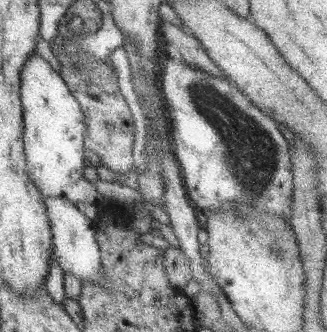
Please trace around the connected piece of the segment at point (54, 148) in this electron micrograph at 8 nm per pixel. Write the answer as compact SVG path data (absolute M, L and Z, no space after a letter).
M39 52L28 55L20 73L20 99L23 109L23 139L26 171L30 180L40 189L43 196L68 199L68 202L95 204L103 196L95 189L93 182L83 177L85 169L84 138L86 134L85 117L77 99L73 97L61 74Z

